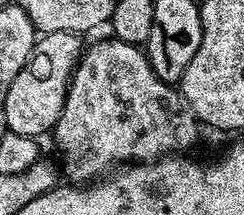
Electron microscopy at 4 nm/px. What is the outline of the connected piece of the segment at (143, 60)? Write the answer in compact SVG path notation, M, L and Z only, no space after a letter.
M106 37L106 42L84 47L81 59L73 69L63 112L51 131L51 139L65 159L59 170L70 183L92 184L122 164L155 162L158 158L189 152L197 142L199 123L176 85L159 80L149 63L149 55L142 47Z

